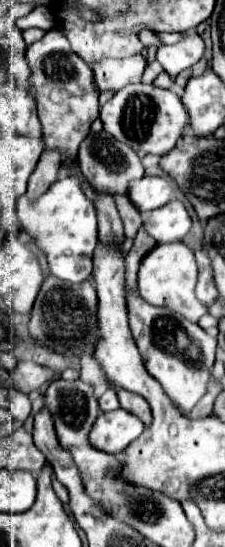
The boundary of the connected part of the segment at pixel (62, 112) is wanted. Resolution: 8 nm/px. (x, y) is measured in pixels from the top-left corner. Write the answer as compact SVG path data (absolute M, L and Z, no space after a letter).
M50 29L46 35L26 49L26 61L30 67L30 91L38 103L38 117L42 123L42 137L46 149L56 149L62 155L62 163L74 163L78 155L78 145L86 139L92 121L98 117L98 87L94 85L94 75L90 67L70 51L68 39L60 29Z

